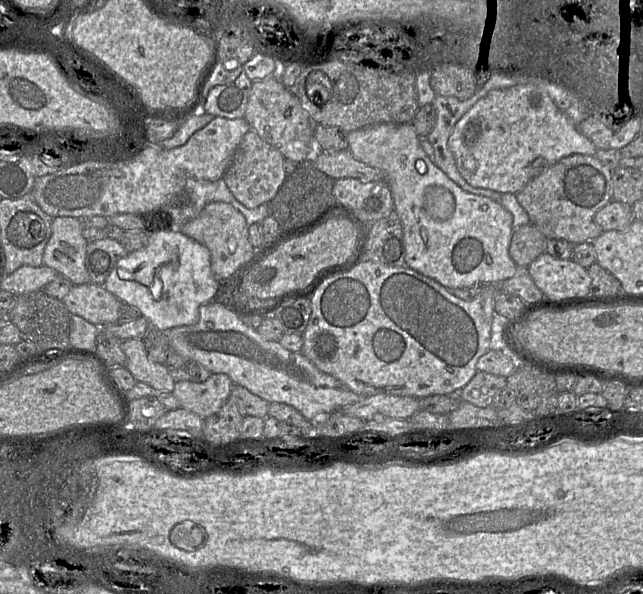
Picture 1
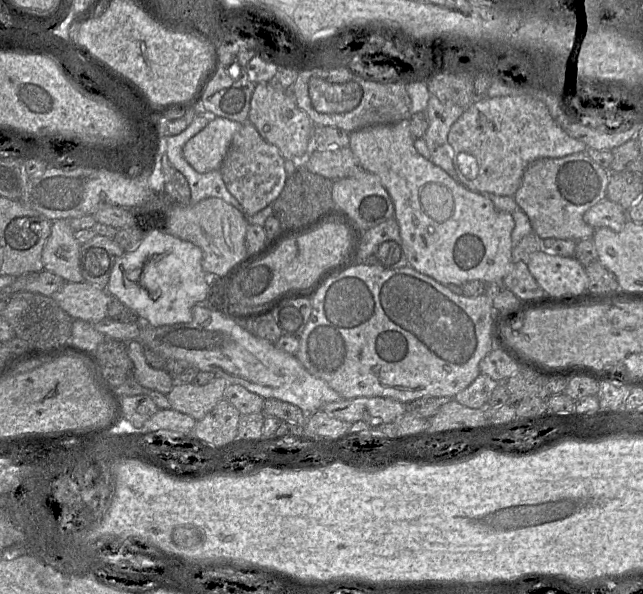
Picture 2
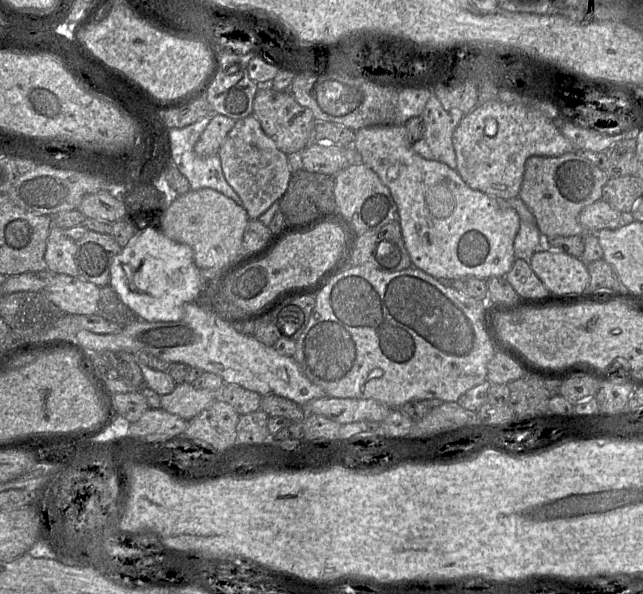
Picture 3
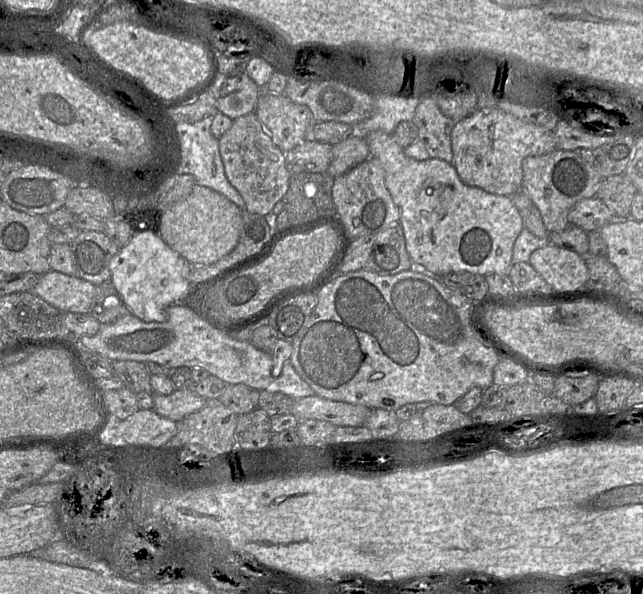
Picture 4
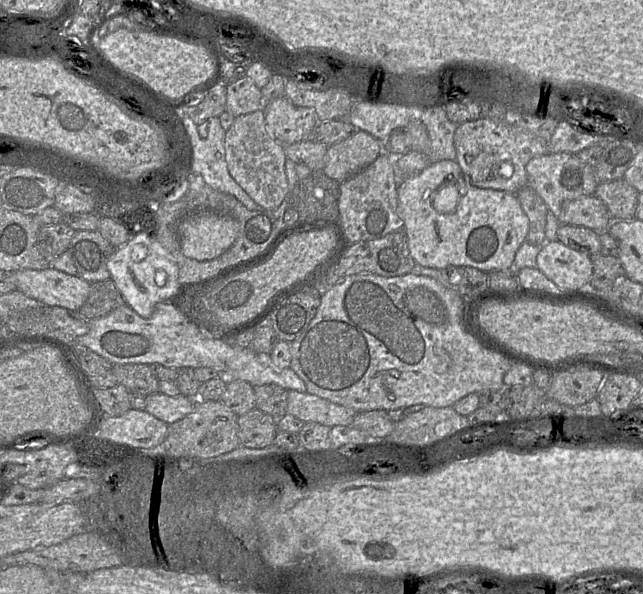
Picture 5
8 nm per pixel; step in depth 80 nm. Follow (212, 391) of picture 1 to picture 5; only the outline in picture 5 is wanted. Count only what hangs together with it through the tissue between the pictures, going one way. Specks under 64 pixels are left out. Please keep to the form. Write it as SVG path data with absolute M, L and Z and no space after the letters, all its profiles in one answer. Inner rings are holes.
M157 392L146 397L145 410L167 424L181 420L190 414L194 408L195 398L189 398L182 394L168 396Z

